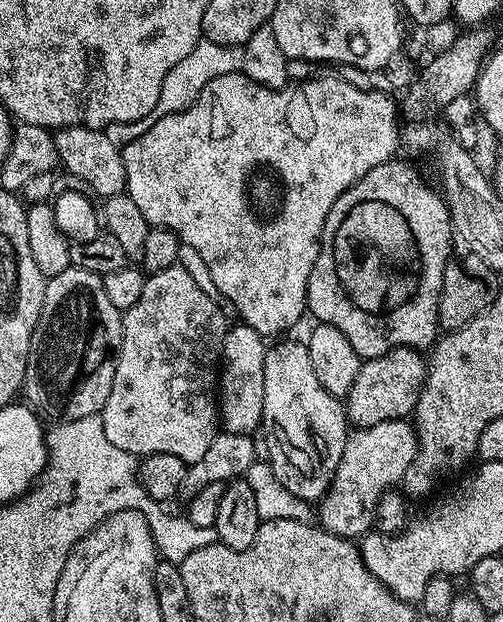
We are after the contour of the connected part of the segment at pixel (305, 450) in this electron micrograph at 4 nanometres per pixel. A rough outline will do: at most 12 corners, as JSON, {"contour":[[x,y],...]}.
{"contour":[[304,342],[263,361],[267,462],[306,501],[335,477],[351,424]]}

